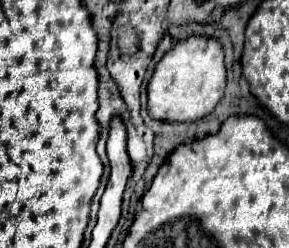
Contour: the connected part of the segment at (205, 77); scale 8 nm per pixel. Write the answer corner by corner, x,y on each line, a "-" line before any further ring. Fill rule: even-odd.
190,37
178,41
156,65
148,85
148,115
158,121
194,123
210,115
224,95
226,67
218,39

